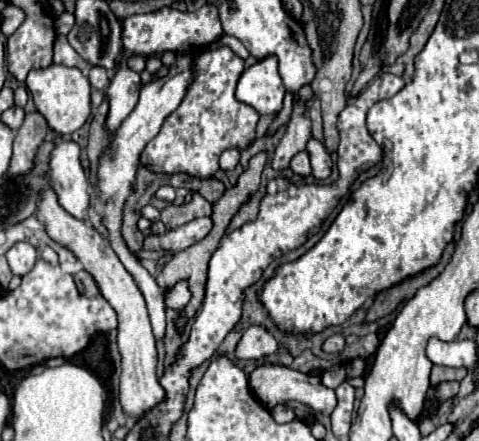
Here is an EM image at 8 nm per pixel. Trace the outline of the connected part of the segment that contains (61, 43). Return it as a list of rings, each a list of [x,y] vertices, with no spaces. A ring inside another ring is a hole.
[[[64,35],[56,37],[56,43],[54,43],[54,63],[68,65],[68,67],[78,67],[80,71],[86,71],[86,61],[80,59],[80,55],[72,49],[72,45],[68,43],[68,39]]]

